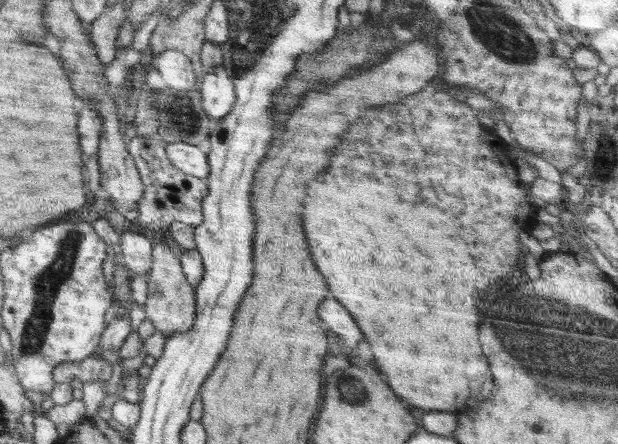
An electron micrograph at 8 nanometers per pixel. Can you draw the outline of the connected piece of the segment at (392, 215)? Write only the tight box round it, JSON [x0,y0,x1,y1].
[303,92,539,412]

